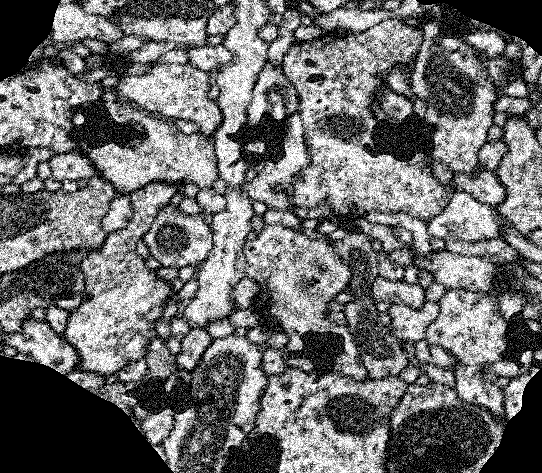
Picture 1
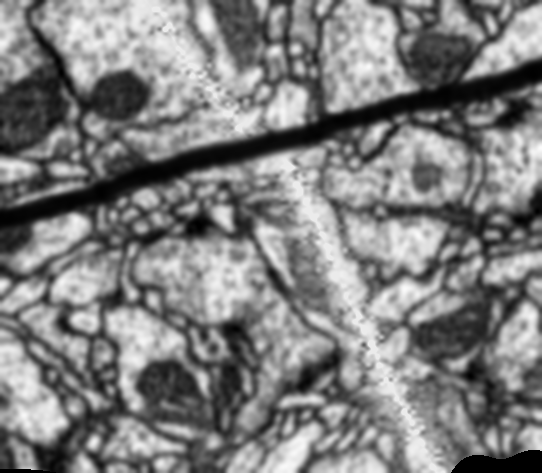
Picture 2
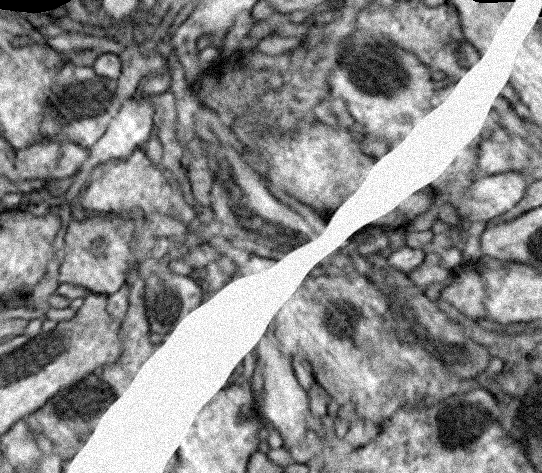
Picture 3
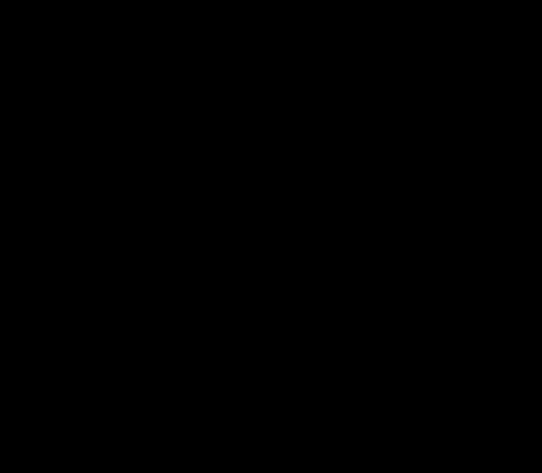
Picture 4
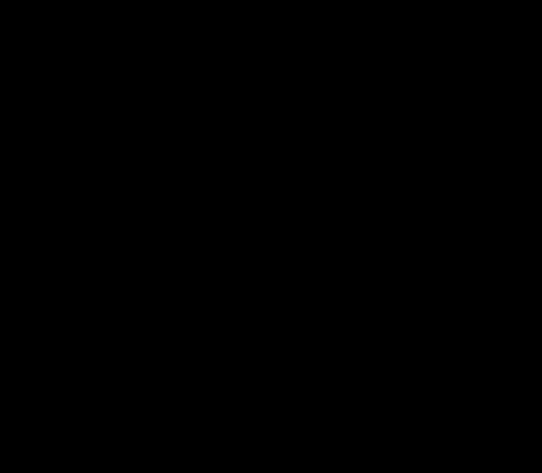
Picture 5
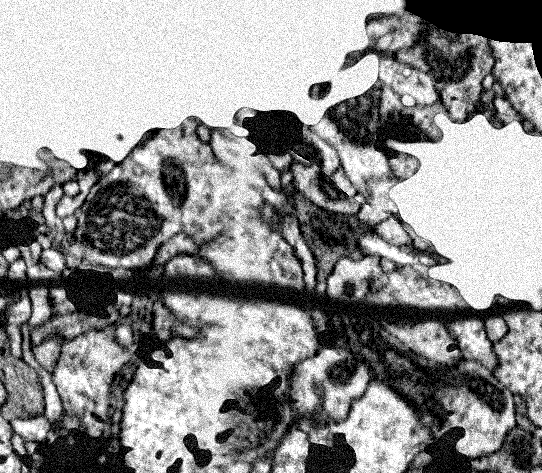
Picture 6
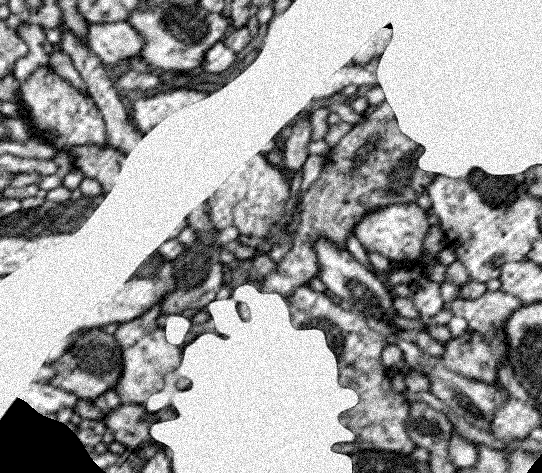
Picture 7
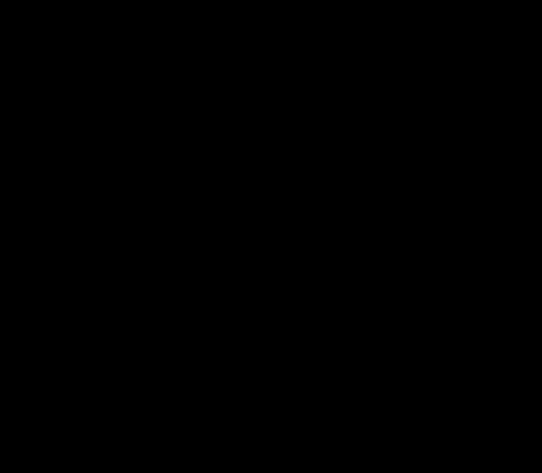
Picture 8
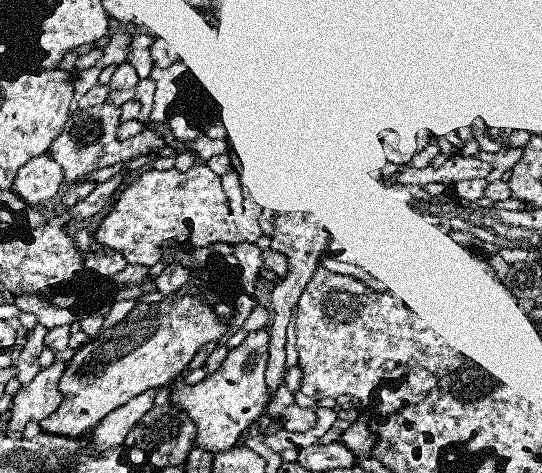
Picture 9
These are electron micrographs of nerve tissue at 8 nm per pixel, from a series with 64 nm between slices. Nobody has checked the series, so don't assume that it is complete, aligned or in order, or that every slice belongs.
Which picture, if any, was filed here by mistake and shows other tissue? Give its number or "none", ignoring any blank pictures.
6

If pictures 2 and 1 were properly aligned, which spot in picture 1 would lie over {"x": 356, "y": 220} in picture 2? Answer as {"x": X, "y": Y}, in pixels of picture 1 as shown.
{"x": 208, "y": 133}

